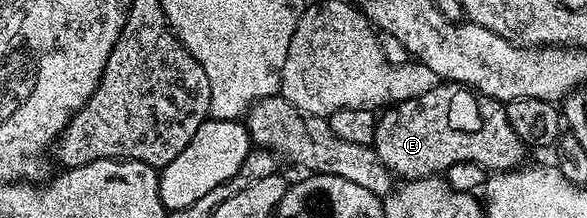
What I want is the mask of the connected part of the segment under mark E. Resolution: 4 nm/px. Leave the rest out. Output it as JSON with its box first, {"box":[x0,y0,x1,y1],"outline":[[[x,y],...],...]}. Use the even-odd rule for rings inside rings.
{"box":[372,82,527,181],"outline":[[[439,82],[427,94],[380,113],[372,148],[394,177],[406,181],[445,174],[456,163],[477,163],[490,173],[522,167],[527,145],[507,122],[505,104],[463,84]]]}

